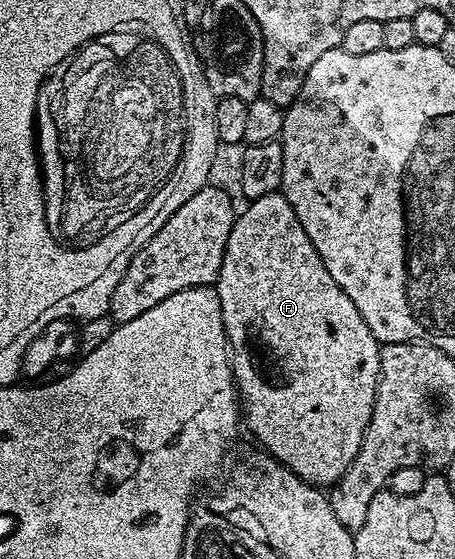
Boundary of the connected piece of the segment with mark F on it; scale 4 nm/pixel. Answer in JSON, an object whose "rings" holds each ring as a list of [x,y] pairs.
{"rings":[[[283,193],[267,194],[261,198],[253,198],[246,209],[237,213],[236,223],[232,225],[230,240],[226,240],[226,256],[222,260],[220,275],[216,277],[214,289],[218,292],[218,300],[222,304],[222,324],[226,328],[228,348],[232,360],[232,379],[236,381],[236,393],[242,422],[248,430],[261,442],[263,449],[290,473],[298,475],[303,482],[309,482],[317,488],[331,487],[354,464],[354,456],[362,448],[362,436],[370,424],[372,405],[376,399],[376,385],[380,379],[381,343],[376,341],[374,332],[366,328],[366,320],[362,320],[362,312],[354,308],[354,300],[334,284],[334,276],[326,272],[326,264],[322,264],[322,256],[310,244],[310,236],[306,236],[306,228],[298,224],[294,216],[294,208]]]}

